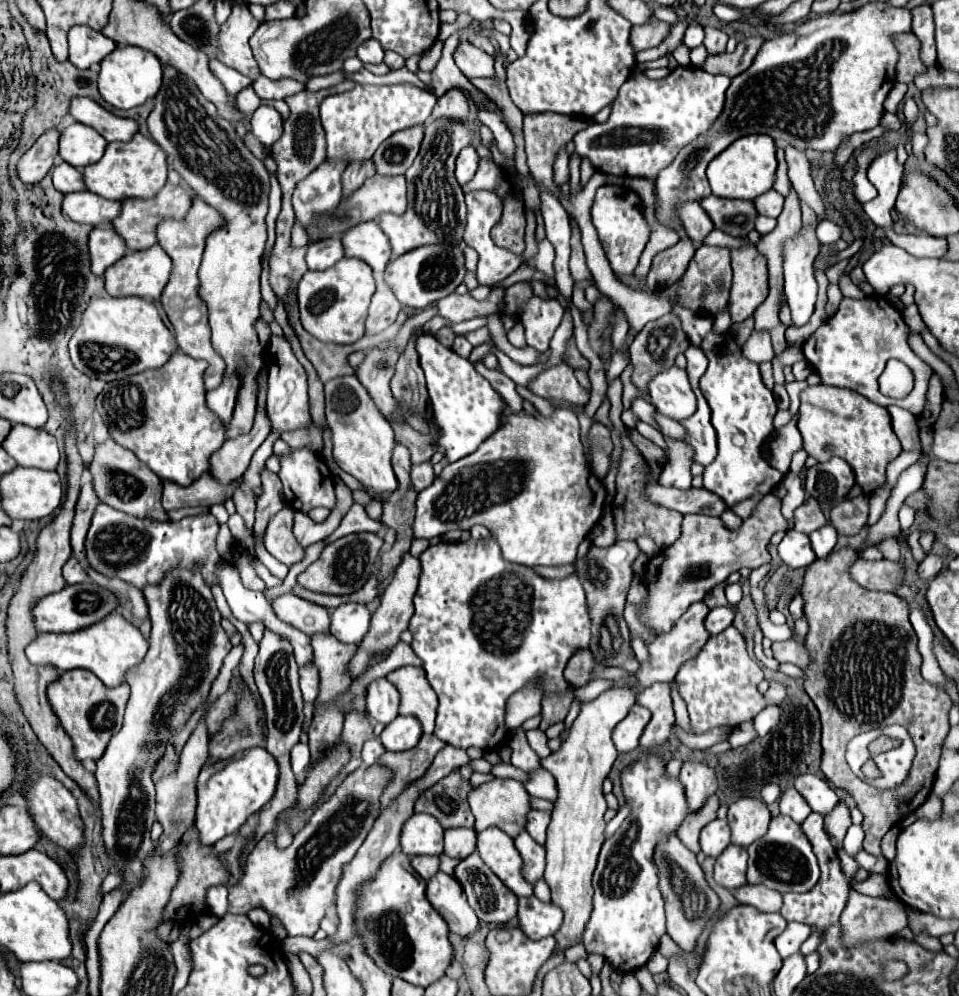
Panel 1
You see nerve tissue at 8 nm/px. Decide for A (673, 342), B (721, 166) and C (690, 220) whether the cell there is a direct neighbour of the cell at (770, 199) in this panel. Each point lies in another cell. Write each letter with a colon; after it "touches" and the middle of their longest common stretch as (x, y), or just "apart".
A: apart
B: touches (762, 193)
C: apart

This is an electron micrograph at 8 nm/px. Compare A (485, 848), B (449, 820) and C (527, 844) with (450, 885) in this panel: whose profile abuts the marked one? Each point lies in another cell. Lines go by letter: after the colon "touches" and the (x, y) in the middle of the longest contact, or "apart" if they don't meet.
A: apart
B: apart
C: apart

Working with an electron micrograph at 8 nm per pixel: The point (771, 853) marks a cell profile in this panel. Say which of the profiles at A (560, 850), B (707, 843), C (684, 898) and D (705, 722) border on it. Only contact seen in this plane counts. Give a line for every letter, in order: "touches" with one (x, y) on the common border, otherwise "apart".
A: apart
B: apart
C: apart
D: apart

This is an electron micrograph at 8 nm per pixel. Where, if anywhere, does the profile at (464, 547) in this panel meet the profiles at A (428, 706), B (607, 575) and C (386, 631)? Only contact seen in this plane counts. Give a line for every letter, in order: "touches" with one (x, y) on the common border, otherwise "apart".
A: touches (436, 696)
B: touches (587, 608)
C: touches (415, 592)

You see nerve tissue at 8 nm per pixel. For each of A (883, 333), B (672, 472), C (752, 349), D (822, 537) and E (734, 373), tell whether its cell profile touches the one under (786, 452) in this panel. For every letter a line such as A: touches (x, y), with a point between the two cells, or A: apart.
A: apart
B: apart
C: apart
D: apart
E: touches (773, 466)

